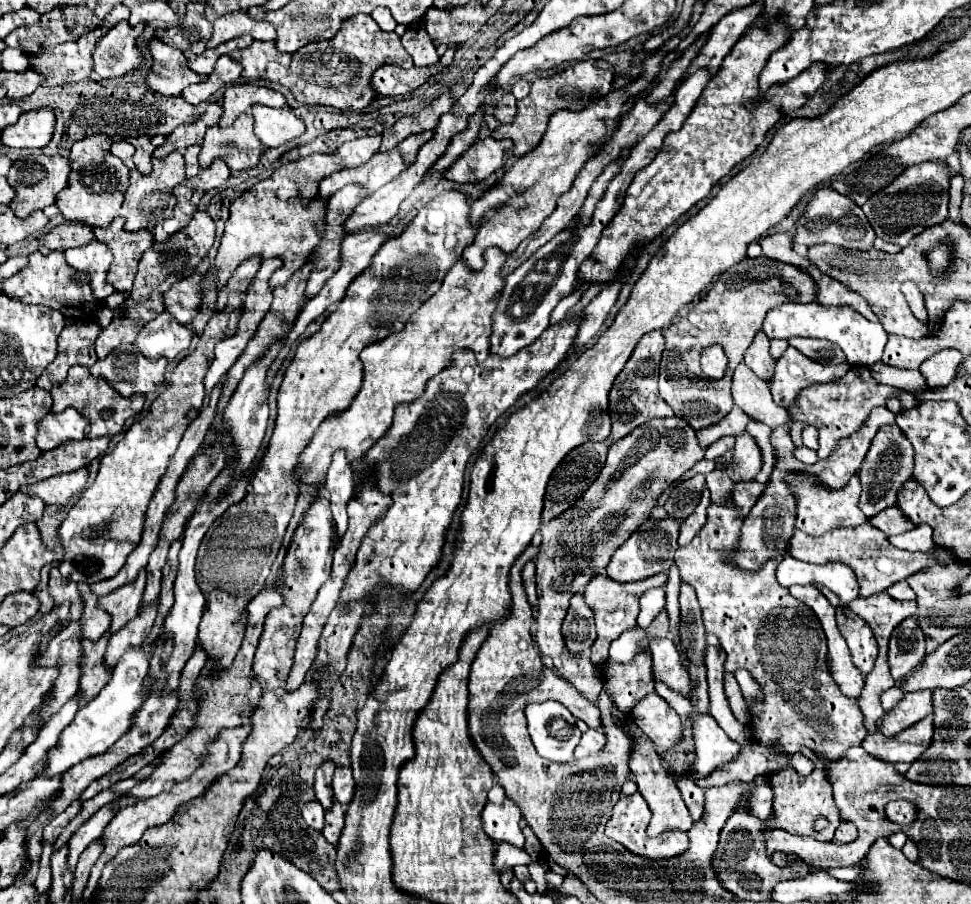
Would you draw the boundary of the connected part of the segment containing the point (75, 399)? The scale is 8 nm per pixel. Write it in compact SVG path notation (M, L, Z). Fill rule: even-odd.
M71 367L65 381L53 385L51 397L53 397L53 409L51 411L59 413L67 407L73 407L81 415L87 415L87 419L91 419L91 427L87 429L87 437L113 437L113 435L121 433L127 419L137 417L145 405L143 395L125 399L125 397L117 395L117 391L107 381L93 377L87 367Z

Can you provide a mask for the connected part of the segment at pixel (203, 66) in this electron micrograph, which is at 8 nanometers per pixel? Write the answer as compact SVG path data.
M207 49L205 53L201 55L191 55L191 53L185 53L185 59L187 59L187 67L199 75L211 75L213 73L213 65L217 61L217 51L215 49Z

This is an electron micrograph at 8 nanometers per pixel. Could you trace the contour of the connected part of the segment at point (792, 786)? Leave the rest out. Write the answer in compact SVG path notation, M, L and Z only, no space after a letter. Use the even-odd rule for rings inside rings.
M791 767L785 771L775 771L769 775L767 785L773 789L773 811L767 821L763 821L763 831L773 831L773 829L783 829L793 835L811 835L821 841L833 841L835 829L839 827L839 811L833 801L833 789L831 781L827 777L827 771L823 767L817 767L811 775L799 775ZM825 817L829 825L821 831L815 829L815 819Z

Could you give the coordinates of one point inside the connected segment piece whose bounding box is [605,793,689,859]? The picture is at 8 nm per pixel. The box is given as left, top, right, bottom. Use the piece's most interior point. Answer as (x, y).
(628, 825)

